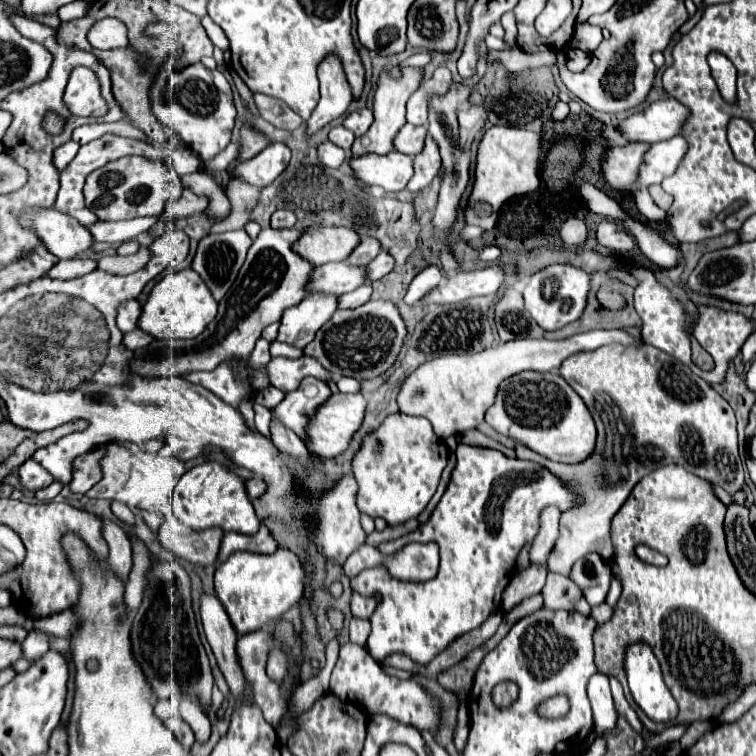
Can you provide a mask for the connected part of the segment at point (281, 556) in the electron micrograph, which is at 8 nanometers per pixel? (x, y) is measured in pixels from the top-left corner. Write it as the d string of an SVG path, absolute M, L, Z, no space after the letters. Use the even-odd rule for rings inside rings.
M279 549L273 555L259 555L237 551L215 571L215 591L223 603L231 623L239 635L253 633L263 625L275 621L285 611L295 607L303 599L305 569L301 559L289 551Z

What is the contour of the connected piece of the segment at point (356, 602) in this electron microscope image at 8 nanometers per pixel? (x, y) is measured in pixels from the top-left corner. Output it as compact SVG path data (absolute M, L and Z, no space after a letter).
M359 593L351 595L351 613L353 613L353 617L369 619L369 615L377 609L377 605L379 605L379 601L375 597L363 597Z

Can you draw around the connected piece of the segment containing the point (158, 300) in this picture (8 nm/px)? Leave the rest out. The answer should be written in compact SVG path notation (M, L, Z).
M183 269L165 275L151 291L139 327L157 339L191 339L201 335L201 331L215 319L217 301L213 299L209 287L203 283L201 275L193 269Z

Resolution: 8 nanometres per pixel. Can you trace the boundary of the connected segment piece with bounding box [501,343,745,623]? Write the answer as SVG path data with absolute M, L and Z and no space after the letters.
M615 343L603 345L595 351L575 353L561 363L559 373L579 393L595 419L597 445L593 455L579 465L563 465L541 457L521 443L515 445L515 453L521 459L545 465L565 481L579 481L587 501L561 515L561 535L547 559L547 567L529 565L527 569L517 571L503 591L501 607L508 612L525 597L538 594L543 589L545 607L575 609L583 615L591 613L597 623L607 623L613 607L601 603L591 611L591 605L583 599L583 593L575 587L571 577L547 577L547 573L571 573L575 561L585 553L599 553L603 561L609 563L613 559L611 519L619 507L623 507L639 479L671 461L697 477L721 485L729 493L741 489L745 483L745 471L737 453L735 413L731 405L713 387L691 373L687 365L647 343L635 347Z

